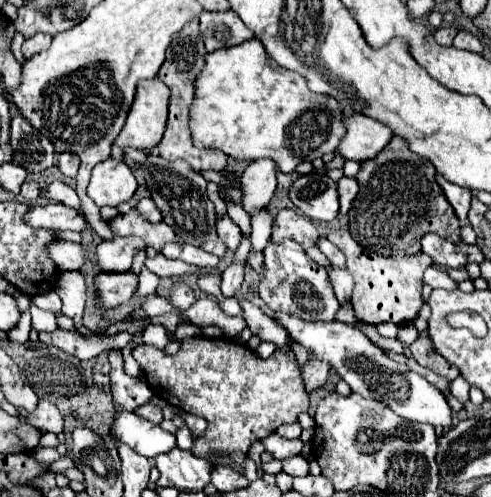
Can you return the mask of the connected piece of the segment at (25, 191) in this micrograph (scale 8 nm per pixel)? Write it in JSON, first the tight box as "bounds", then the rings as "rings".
{"bounds":[20,181,40,201],"rings":[[[26,181],[24,185],[22,185],[22,191],[20,191],[20,195],[26,199],[26,201],[36,201],[38,197],[40,197],[40,193],[38,193],[38,183],[34,183],[34,181]]]}

